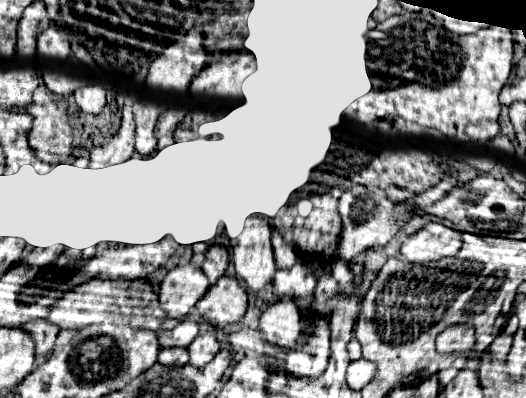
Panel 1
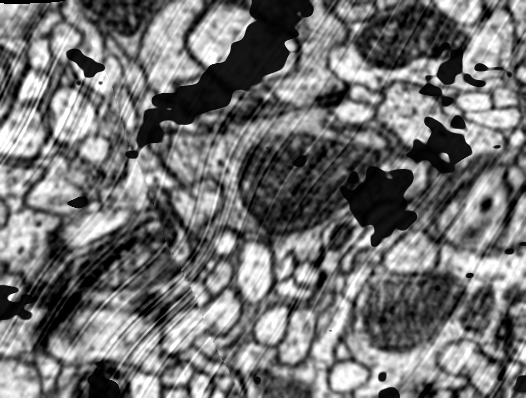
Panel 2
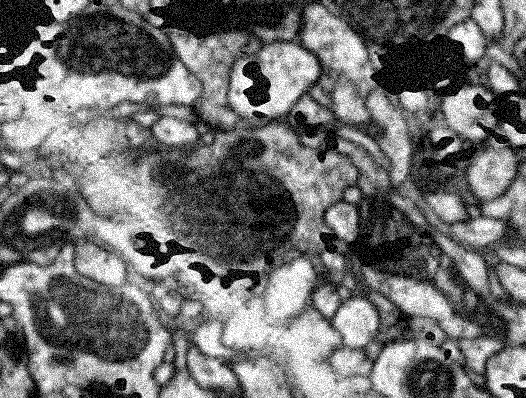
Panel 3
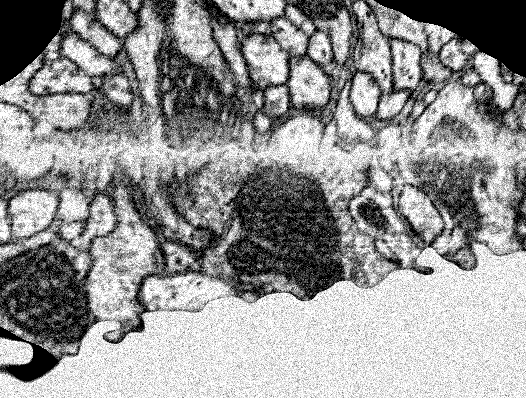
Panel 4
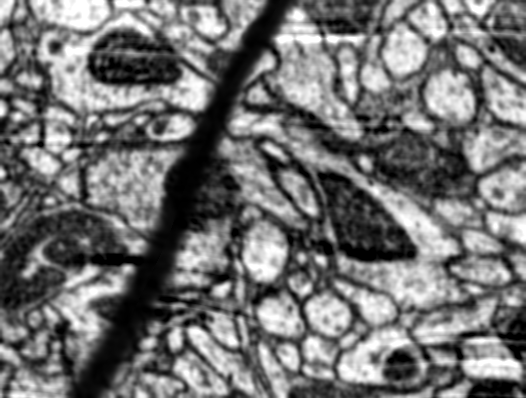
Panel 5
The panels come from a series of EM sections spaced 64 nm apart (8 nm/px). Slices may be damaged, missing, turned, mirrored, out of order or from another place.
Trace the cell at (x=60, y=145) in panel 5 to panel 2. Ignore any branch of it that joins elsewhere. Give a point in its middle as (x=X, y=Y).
(x=478, y=101)

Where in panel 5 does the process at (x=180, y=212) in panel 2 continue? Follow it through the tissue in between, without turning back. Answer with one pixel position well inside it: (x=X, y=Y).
(x=293, y=184)

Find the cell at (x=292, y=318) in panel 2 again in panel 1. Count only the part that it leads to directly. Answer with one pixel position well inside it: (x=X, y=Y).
(x=315, y=360)

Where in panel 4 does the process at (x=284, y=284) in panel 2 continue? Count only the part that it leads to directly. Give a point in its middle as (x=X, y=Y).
(x=349, y=125)

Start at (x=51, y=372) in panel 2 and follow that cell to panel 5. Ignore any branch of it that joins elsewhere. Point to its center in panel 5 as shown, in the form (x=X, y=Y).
(x=438, y=328)

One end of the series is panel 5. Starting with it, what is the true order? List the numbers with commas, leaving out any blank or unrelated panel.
5, 4, 3, 1, 2

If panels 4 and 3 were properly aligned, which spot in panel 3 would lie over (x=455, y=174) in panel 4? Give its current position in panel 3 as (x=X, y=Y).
(x=83, y=320)

